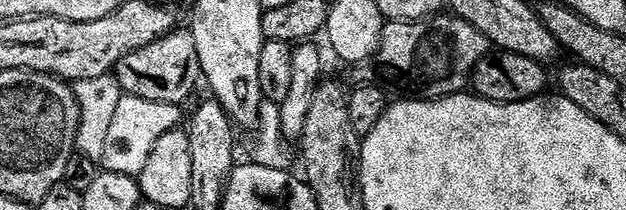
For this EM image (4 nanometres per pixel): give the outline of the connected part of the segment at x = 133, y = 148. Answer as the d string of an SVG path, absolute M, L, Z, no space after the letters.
M124 95L115 110L110 133L107 134L105 155L102 160L104 171L138 177L146 169L146 161L160 137L177 130L180 123L181 108L175 103L146 101L142 97Z

